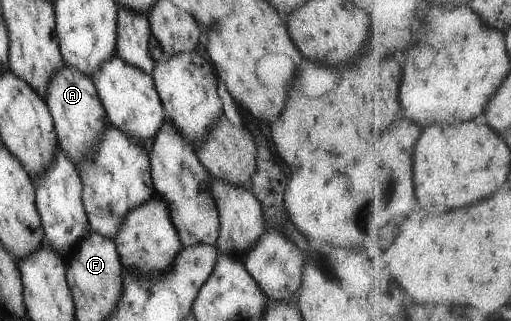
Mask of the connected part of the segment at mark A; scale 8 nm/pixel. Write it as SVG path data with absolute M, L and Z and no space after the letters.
M63 63L49 80L43 101L53 122L58 149L74 166L80 166L100 143L100 135L106 128L106 113L93 82L77 69Z

